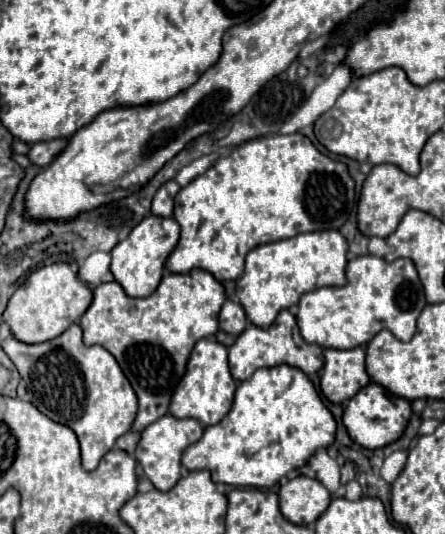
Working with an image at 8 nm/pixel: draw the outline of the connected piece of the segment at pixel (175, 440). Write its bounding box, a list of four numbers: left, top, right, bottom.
[135,414,203,492]

